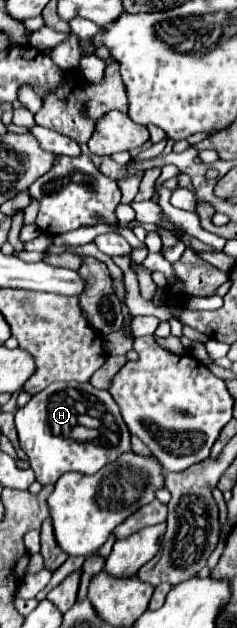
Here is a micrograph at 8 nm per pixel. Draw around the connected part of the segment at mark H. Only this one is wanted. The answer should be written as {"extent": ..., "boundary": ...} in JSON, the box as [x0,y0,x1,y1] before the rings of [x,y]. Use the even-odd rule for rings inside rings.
{"extent":[16,382,132,486],"boundary":[[[54,382],[34,394],[26,406],[16,410],[16,430],[20,448],[26,452],[42,486],[56,484],[70,470],[96,474],[104,464],[132,450],[130,432],[120,416],[118,404],[108,390],[98,390],[88,382]]]}

